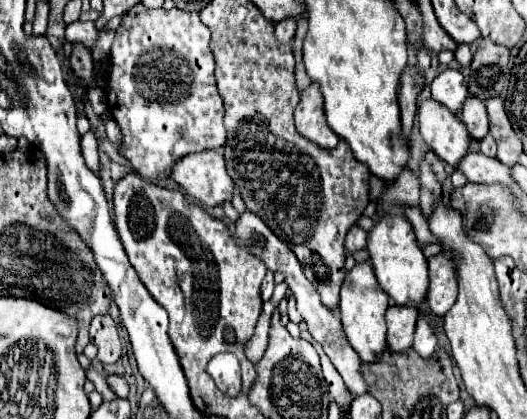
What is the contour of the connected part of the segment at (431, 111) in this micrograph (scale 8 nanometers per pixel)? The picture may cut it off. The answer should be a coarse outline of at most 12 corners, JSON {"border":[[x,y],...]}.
{"border":[[435,100],[419,106],[419,130],[433,152],[457,168],[473,136]]}

